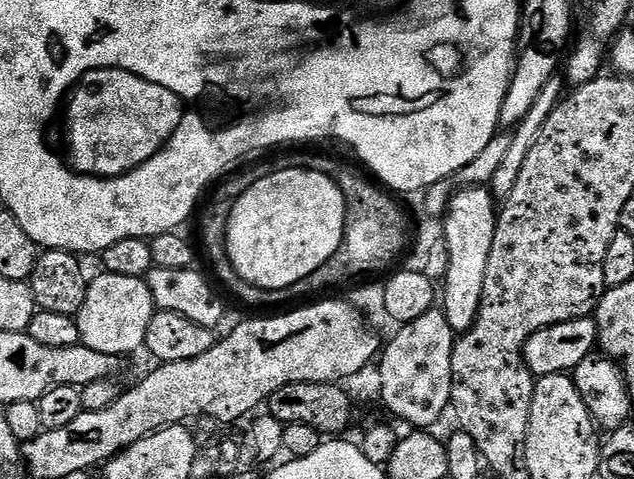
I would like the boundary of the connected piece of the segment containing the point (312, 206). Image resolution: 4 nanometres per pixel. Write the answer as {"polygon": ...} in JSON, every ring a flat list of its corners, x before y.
{"polygon":[[308,167,281,169,261,177,253,186,242,188,240,197,233,204,231,219,227,223,225,246,229,262,248,285,276,291,308,282,312,273,319,271,339,251,345,234,345,200,343,191,327,173]]}

